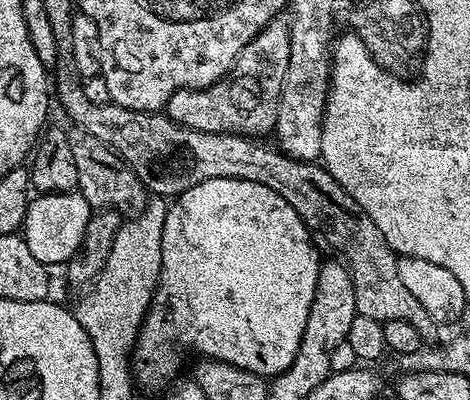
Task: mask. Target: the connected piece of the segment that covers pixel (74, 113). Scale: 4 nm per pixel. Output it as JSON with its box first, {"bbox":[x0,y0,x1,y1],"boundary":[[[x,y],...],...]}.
{"bbox":[52,57,439,343],"boundary":[[[62,57],[62,77],[54,73],[52,81],[58,88],[58,93],[56,89],[57,104],[59,101],[63,111],[72,120],[82,124],[81,132],[102,141],[109,149],[114,150],[125,161],[127,167],[142,180],[143,185],[151,194],[163,199],[173,199],[178,194],[188,191],[188,187],[196,187],[196,183],[204,183],[208,179],[248,179],[252,183],[260,183],[276,191],[276,195],[280,195],[280,199],[284,199],[284,203],[288,203],[296,211],[296,215],[300,215],[307,229],[315,234],[323,233],[327,243],[339,253],[335,254],[341,258],[352,275],[358,316],[376,319],[383,323],[388,321],[412,323],[412,327],[416,327],[416,331],[422,336],[423,342],[434,343],[439,340],[439,322],[434,321],[432,315],[428,315],[428,311],[424,311],[423,305],[408,292],[408,286],[400,280],[399,254],[395,253],[388,239],[380,235],[380,227],[372,223],[364,207],[360,207],[360,203],[356,203],[356,199],[352,199],[352,195],[348,195],[344,187],[340,187],[340,183],[336,183],[336,179],[332,179],[332,175],[327,169],[323,169],[321,164],[298,161],[294,157],[287,157],[277,148],[268,149],[264,145],[258,145],[262,143],[257,140],[247,139],[241,135],[204,133],[188,129],[175,123],[162,111],[145,113],[132,111],[128,107],[120,107],[113,103],[96,105],[88,99],[88,95],[84,95],[84,91],[80,88],[78,68],[76,63],[70,65],[70,57]]]}

